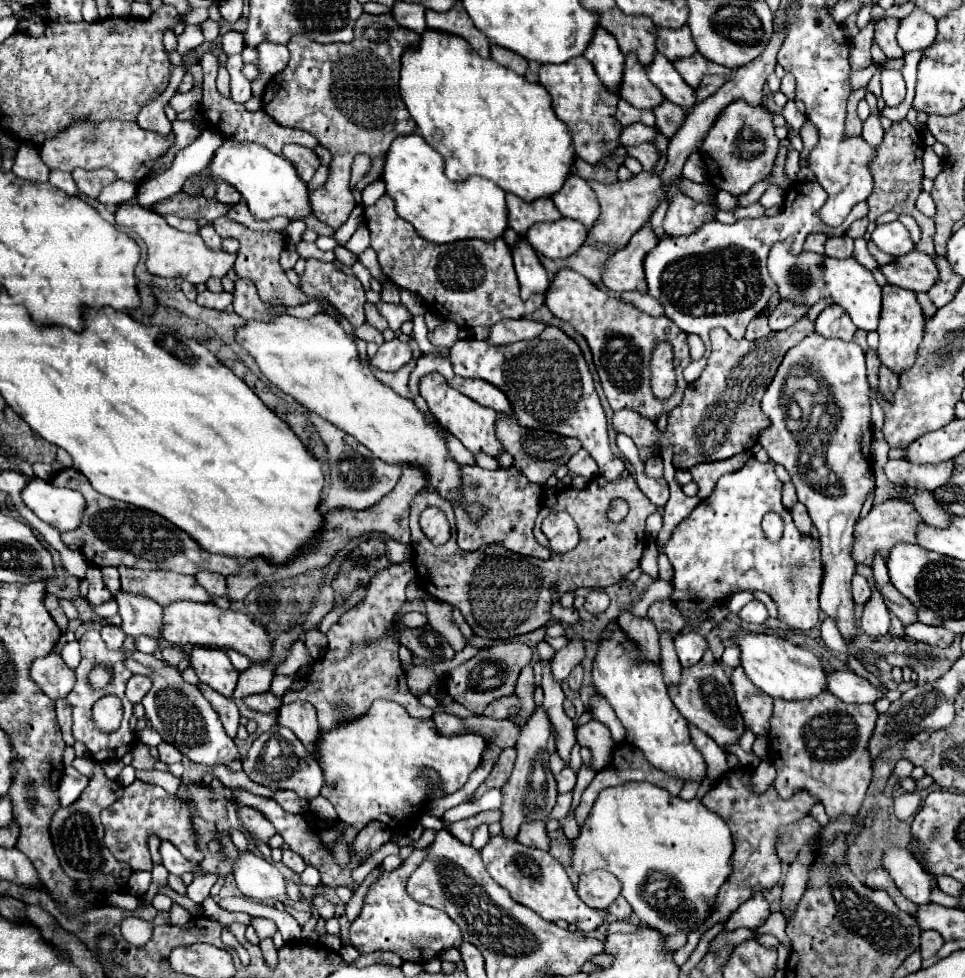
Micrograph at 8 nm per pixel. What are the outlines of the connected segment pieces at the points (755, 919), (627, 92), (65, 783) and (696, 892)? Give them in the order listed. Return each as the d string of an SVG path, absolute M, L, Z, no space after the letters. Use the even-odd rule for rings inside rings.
M762 894L746 900L726 922L726 930L736 928L758 928L770 916L770 906Z
M632 54L626 56L620 98L628 100L632 106L642 108L642 110L654 110L656 106L660 106L666 100L664 94L654 84L650 84L644 66Z
M68 766L64 770L64 776L62 776L60 786L58 786L60 804L62 806L70 806L74 800L78 800L78 796L82 794L82 790L86 786L88 786L88 776L84 776L78 770L74 770L72 766Z
M628 782L628 784L616 786L616 788L606 788L604 792L600 792L600 796L598 796L598 800L596 800L596 804L594 804L594 808L592 808L592 812L590 812L584 828L582 828L582 832L580 832L580 836L578 836L576 840L572 840L572 852L574 852L574 854L572 854L572 866L574 866L574 870L576 870L578 874L588 872L588 870L598 870L598 868L612 872L612 874L622 882L622 896L624 896L624 898L628 900L628 904L632 906L632 910L634 910L634 914L638 916L640 924L644 924L644 926L660 932L662 936L672 936L672 934L676 934L678 930L690 932L690 930L698 928L698 926L702 926L702 924L708 920L708 912L712 912L712 908L714 908L714 900L716 900L716 896L718 896L718 890L720 890L720 886L728 880L728 876L730 876L730 872L732 872L730 860L732 860L732 852L734 852L734 842L732 842L728 824L724 824L724 820L722 820L720 816L716 816L714 812L710 812L710 810L708 810L702 802L698 802L696 798L690 800L690 802L686 802L686 800L682 800L682 798L678 798L678 796L670 796L670 794L664 792L662 788L656 788L654 784L648 784L648 782ZM680 902L688 902L690 910L682 910L680 914L676 914L676 912L674 912L674 906L680 904Z

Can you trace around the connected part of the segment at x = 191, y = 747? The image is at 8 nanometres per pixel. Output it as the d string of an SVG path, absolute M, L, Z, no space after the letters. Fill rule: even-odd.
M130 652L126 656L126 664L132 672L144 674L152 680L152 690L144 696L142 704L146 708L146 718L150 720L152 728L160 732L164 742L176 746L184 756L198 764L230 764L240 760L238 748L234 740L224 732L224 726L214 708L196 686L184 682L174 666L168 666L156 656L144 652Z

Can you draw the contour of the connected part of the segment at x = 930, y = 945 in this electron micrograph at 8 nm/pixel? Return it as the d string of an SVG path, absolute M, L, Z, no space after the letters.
M934 930L922 932L922 936L920 936L920 956L922 956L922 960L936 956L936 952L940 950L942 944L944 944L944 940L942 940L942 936L938 936L938 932L934 932Z

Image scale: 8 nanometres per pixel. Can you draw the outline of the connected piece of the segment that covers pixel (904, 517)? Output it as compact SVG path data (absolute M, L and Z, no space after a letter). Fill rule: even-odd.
M886 500L882 504L872 506L868 516L864 516L856 522L856 534L854 534L854 544L852 544L852 552L850 552L852 560L856 564L866 564L866 566L872 566L872 560L876 554L880 554L884 560L888 560L890 550L898 542L916 544L916 530L920 524L922 524L922 516L906 500Z

